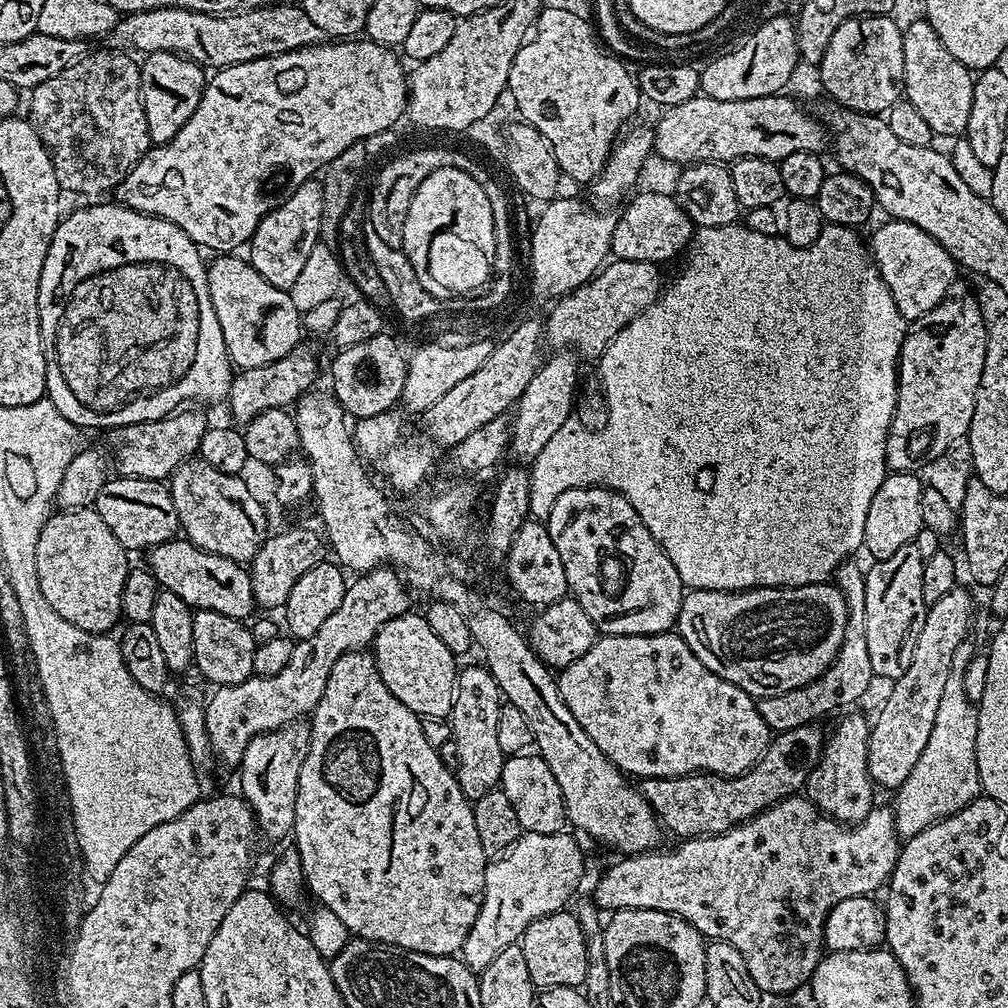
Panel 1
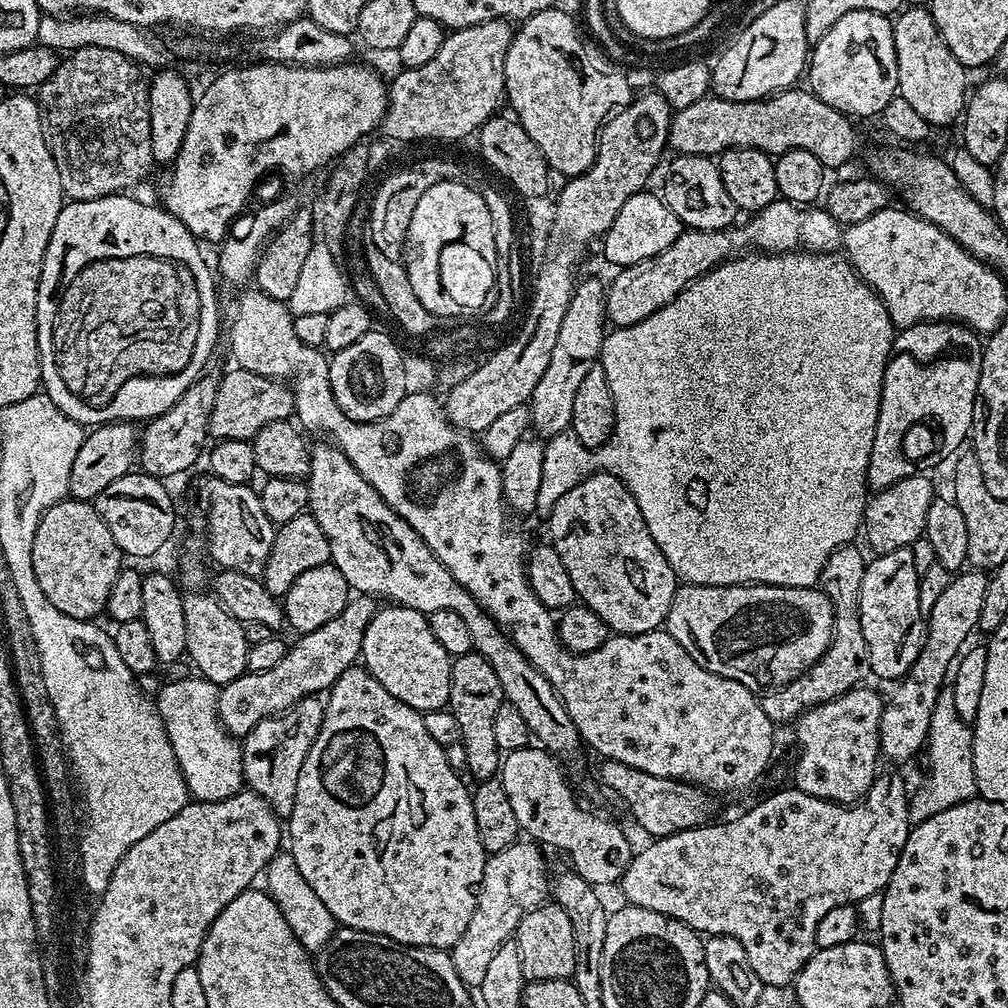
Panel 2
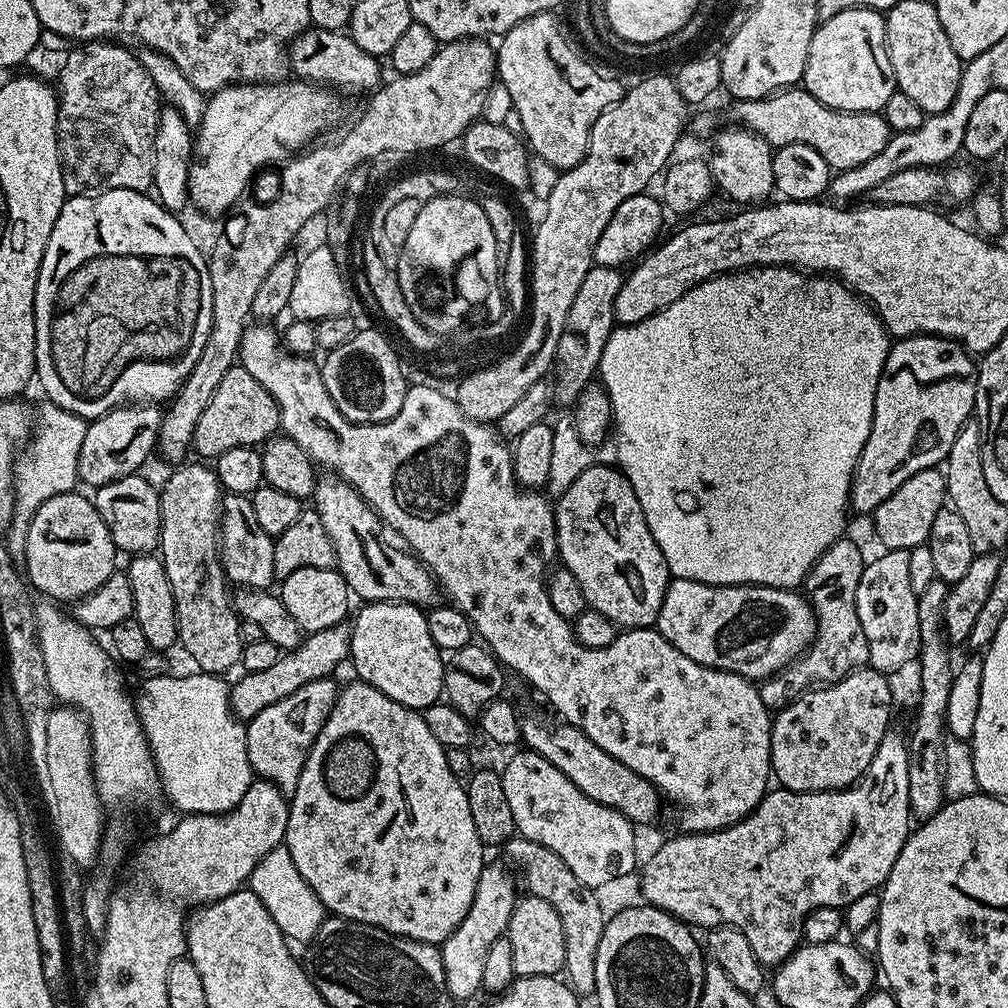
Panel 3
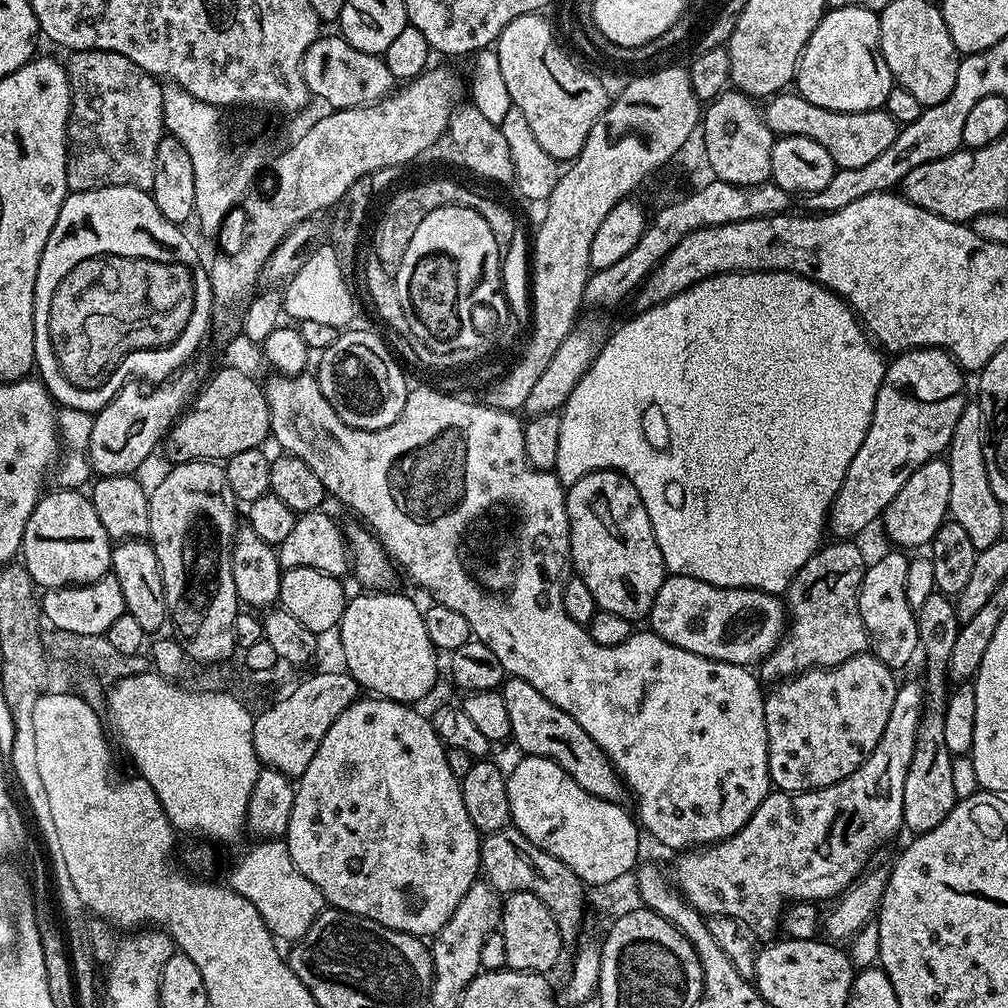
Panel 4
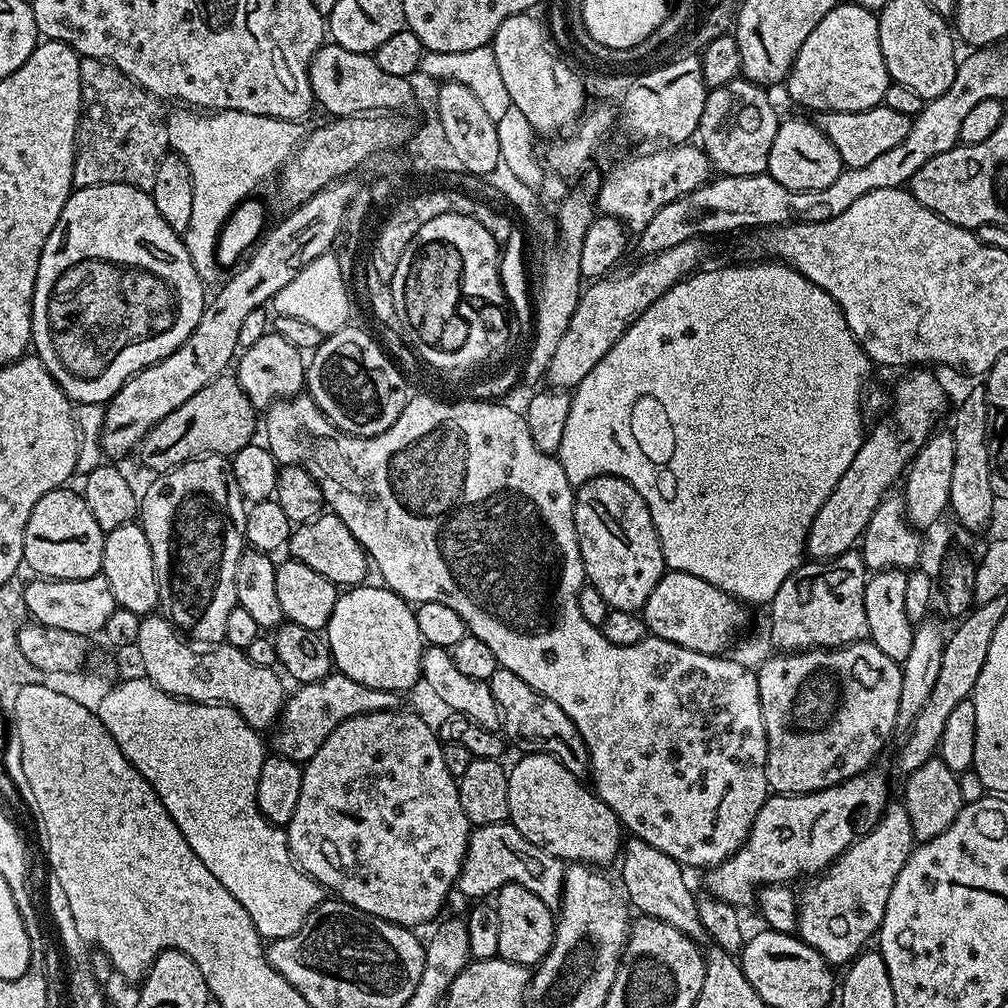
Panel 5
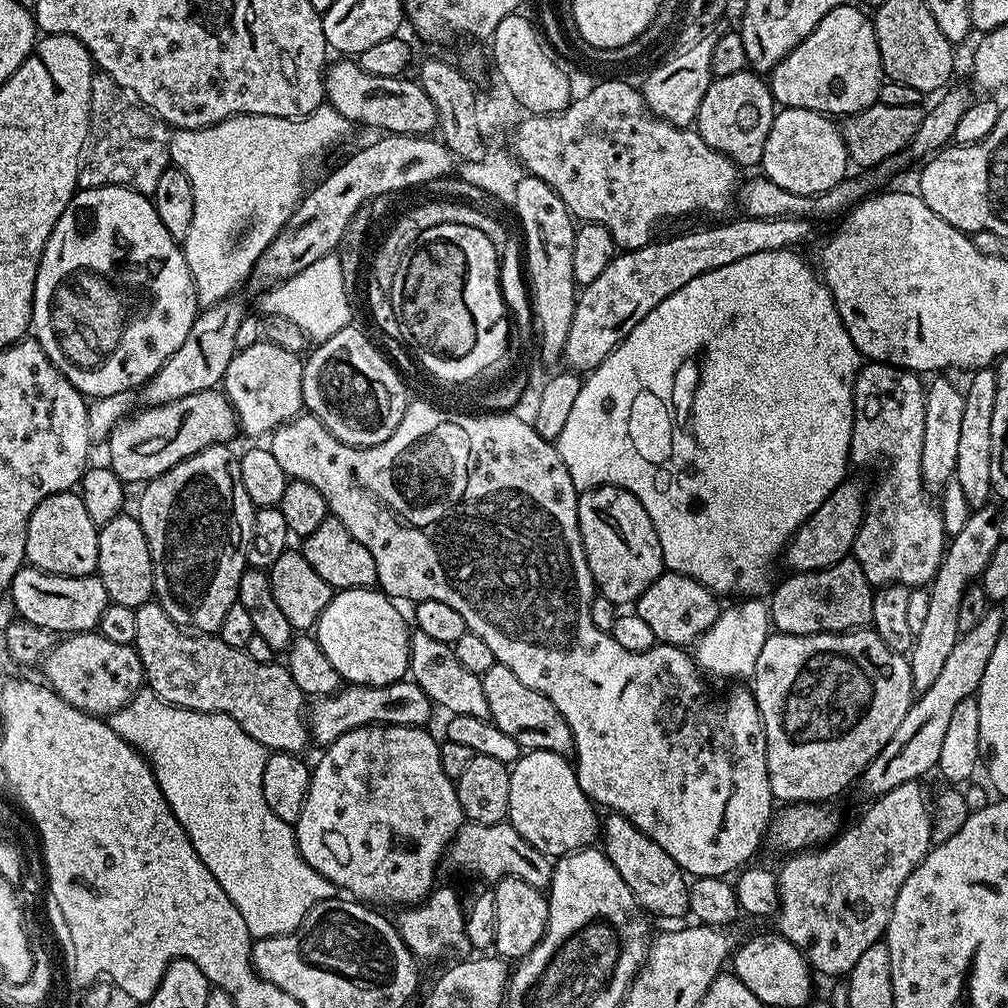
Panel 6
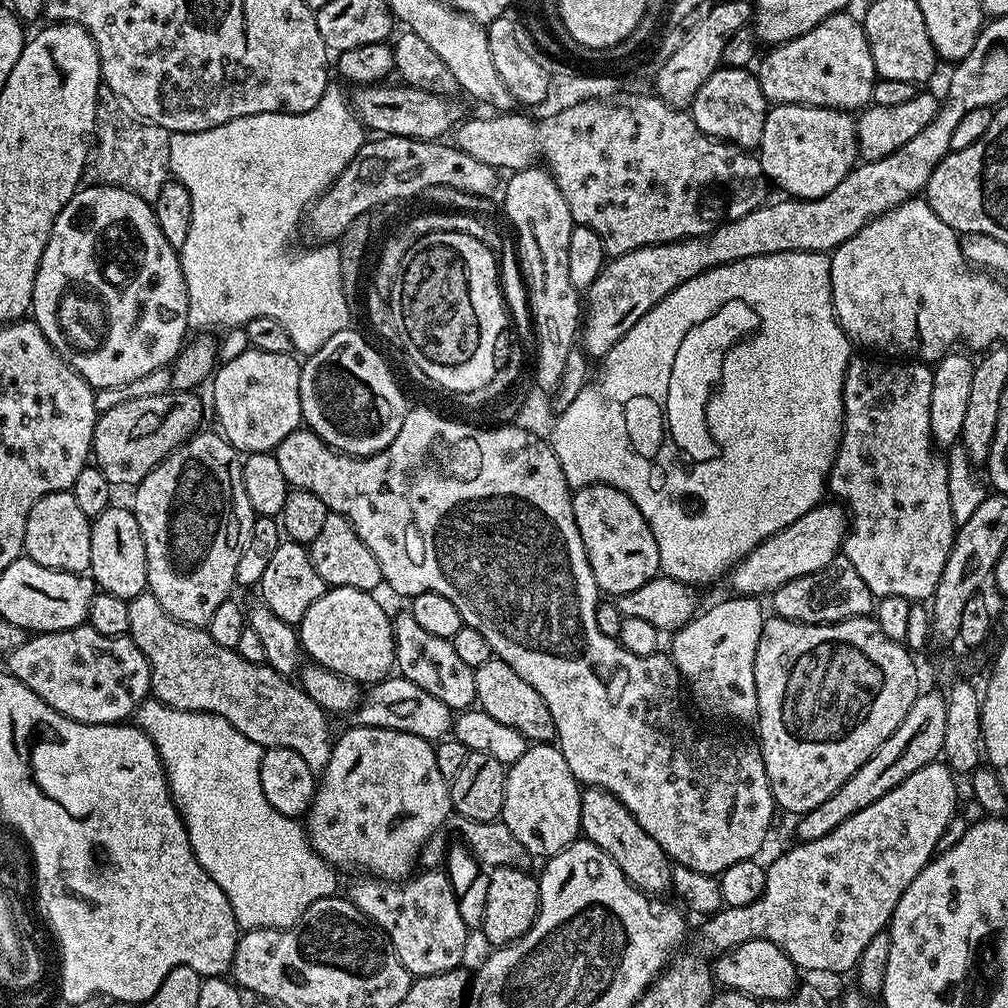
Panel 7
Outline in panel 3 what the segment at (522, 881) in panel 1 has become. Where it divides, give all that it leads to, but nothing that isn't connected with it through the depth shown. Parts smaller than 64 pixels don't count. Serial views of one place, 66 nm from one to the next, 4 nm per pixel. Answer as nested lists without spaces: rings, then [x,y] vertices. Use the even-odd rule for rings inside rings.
[[[485,863],[482,874],[478,878],[478,890],[474,894],[474,902],[470,902],[470,910],[466,918],[446,938],[443,944],[439,945],[442,966],[444,967],[444,981],[448,983],[448,992],[453,1001],[468,1000],[477,991],[483,989],[482,965],[486,962],[486,950],[499,936],[505,935],[508,931],[510,914],[514,910],[518,899],[518,891],[512,885],[508,872],[500,864]]]

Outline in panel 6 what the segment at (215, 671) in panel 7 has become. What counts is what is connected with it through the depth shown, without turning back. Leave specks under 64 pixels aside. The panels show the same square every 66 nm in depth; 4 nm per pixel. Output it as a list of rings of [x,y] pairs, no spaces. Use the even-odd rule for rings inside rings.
[[[149,602],[136,609],[136,626],[138,638],[134,647],[144,667],[147,687],[159,700],[179,708],[226,714],[234,718],[234,722],[238,722],[238,726],[242,726],[242,730],[246,730],[254,742],[272,752],[300,754],[304,747],[309,747],[306,697],[302,690],[298,690],[298,682],[290,678],[283,663],[258,662],[250,658],[245,649],[226,646],[226,642],[222,642],[216,634],[189,634],[169,618],[159,602]]]

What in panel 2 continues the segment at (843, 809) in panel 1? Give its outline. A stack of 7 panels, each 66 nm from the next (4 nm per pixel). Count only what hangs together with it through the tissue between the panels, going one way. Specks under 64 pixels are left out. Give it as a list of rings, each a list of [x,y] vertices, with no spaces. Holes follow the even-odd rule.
[[[861,686],[858,688],[851,688],[846,694],[842,694],[838,698],[834,698],[830,702],[825,704],[819,704],[817,708],[812,708],[809,712],[804,712],[796,721],[794,721],[794,729],[796,728],[796,748],[800,753],[796,756],[796,769],[793,770],[792,776],[794,779],[794,787],[800,792],[810,794],[814,798],[822,798],[823,800],[829,800],[835,804],[855,804],[863,801],[864,797],[868,795],[870,786],[876,781],[878,775],[878,769],[876,769],[876,763],[882,760],[880,752],[880,740],[879,740],[879,722],[882,718],[885,701],[880,698],[879,694],[874,689],[868,688],[869,686]]]

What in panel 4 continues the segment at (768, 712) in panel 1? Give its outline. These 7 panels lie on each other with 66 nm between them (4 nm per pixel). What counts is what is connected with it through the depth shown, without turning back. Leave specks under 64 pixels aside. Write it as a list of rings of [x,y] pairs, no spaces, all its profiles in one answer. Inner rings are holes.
[[[856,542],[825,543],[798,570],[798,574],[788,583],[786,593],[786,620],[784,635],[781,636],[776,649],[765,656],[758,668],[758,676],[765,685],[772,686],[777,682],[790,680],[801,672],[809,672],[811,668],[833,668],[855,656],[865,655],[869,651],[868,631],[862,622],[860,613],[860,583],[864,577],[866,559],[864,552]]]

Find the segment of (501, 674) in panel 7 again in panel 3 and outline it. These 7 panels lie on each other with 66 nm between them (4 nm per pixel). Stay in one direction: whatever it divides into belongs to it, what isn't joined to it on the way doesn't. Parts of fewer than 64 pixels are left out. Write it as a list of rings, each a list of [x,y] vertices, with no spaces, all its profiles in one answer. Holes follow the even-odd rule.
[[[525,715],[520,721],[523,747],[546,758],[546,762],[554,762],[554,766],[558,766],[558,770],[562,770],[562,774],[566,774],[566,778],[570,778],[570,782],[574,782],[574,786],[586,794],[586,798],[618,810],[618,814],[632,821],[633,825],[654,823],[662,803],[660,791],[646,778],[642,778],[642,774],[634,774],[630,766],[606,754],[606,750],[594,743],[581,728],[575,728],[567,722],[555,723],[547,724],[536,716]]]

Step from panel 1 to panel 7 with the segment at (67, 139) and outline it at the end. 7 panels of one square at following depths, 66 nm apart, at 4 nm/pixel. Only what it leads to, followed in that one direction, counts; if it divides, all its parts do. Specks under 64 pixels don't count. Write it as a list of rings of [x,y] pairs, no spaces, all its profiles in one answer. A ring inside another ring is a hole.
[[[101,91],[96,102],[94,155],[84,169],[84,180],[92,186],[109,184],[112,188],[125,188],[147,204],[155,204],[162,186],[170,179],[169,135],[162,126],[140,119],[130,102],[118,94]]]

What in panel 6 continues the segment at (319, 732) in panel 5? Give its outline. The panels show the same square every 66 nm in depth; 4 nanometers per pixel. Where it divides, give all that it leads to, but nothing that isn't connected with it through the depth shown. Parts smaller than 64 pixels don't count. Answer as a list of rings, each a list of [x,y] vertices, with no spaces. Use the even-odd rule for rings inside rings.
[[[405,678],[386,686],[366,686],[348,684],[334,694],[322,696],[311,701],[306,712],[310,740],[313,745],[333,744],[342,734],[355,728],[364,728],[367,724],[393,724],[419,728],[427,725],[434,713],[432,699],[417,686],[411,678]]]

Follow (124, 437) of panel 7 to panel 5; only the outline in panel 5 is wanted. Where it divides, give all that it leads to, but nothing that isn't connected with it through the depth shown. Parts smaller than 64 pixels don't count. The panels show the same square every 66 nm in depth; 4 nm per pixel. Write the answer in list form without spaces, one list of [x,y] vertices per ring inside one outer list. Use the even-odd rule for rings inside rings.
[[[225,374],[214,378],[214,382],[202,386],[202,390],[198,390],[198,394],[194,394],[194,398],[189,398],[187,402],[182,402],[182,406],[178,406],[178,410],[166,414],[166,418],[159,420],[146,433],[144,439],[140,441],[138,453],[140,452],[141,462],[146,467],[153,468],[153,473],[163,474],[169,468],[177,468],[178,465],[184,464],[188,460],[194,460],[198,456],[222,456],[231,458],[235,456],[238,450],[242,450],[242,446],[253,443],[255,436],[252,435],[255,432],[257,435],[257,409],[252,407],[250,398],[246,398],[246,394],[240,389],[240,383],[236,381],[235,375]]]

